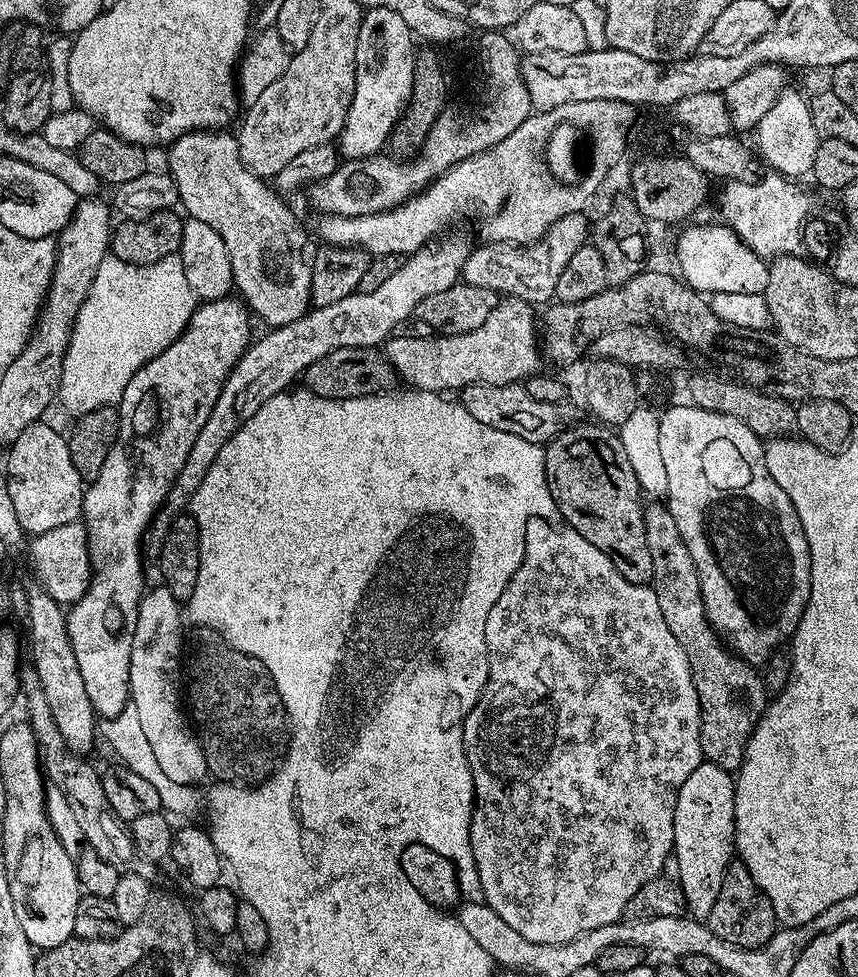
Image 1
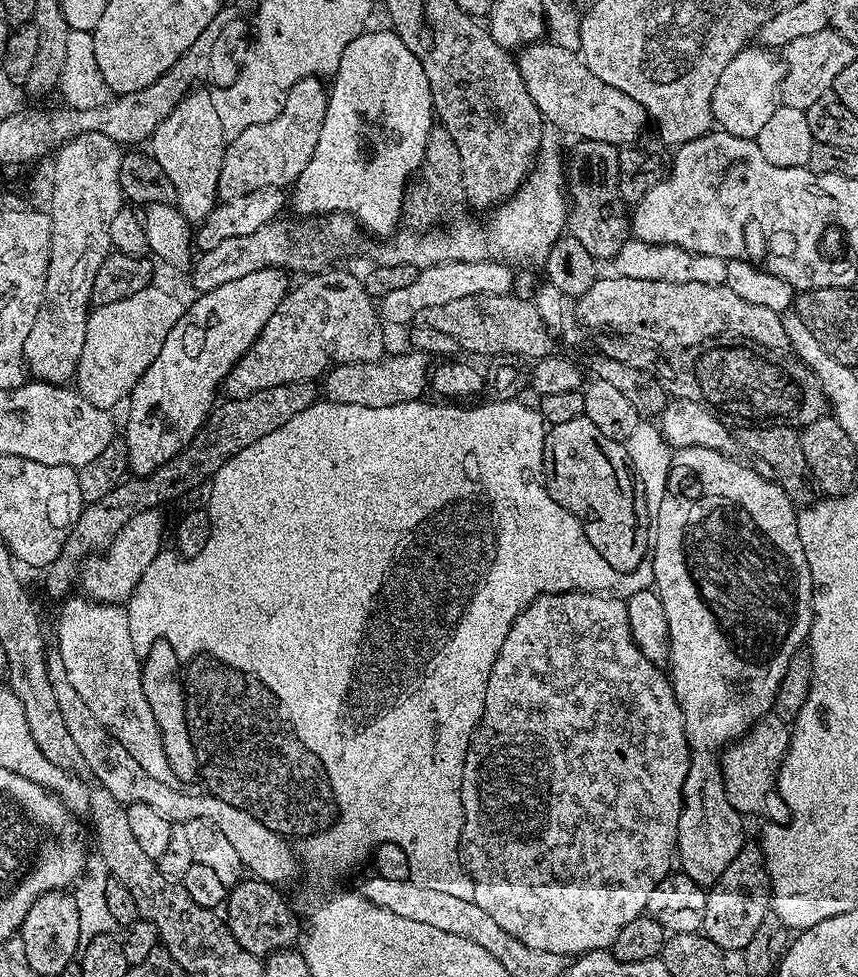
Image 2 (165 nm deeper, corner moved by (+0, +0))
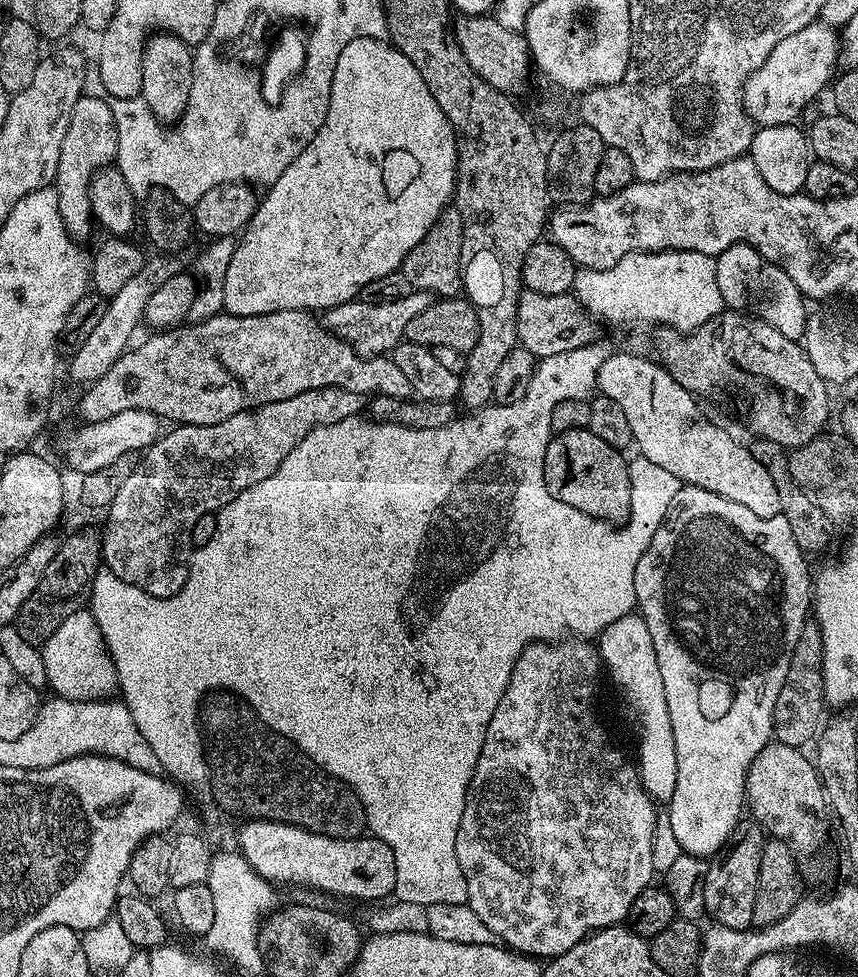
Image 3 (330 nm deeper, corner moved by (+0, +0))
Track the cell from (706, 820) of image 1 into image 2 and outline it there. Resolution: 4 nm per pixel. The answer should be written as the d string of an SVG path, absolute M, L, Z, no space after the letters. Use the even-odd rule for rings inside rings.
M690 445L684 448L676 448L672 452L672 465L668 471L668 485L666 494L662 498L662 506L654 514L654 543L650 548L650 563L652 565L651 583L654 591L660 596L662 610L666 610L666 622L668 623L668 658L667 663L672 664L670 679L676 700L684 715L686 726L686 738L688 748L692 752L692 765L688 771L688 777L684 783L684 809L678 818L678 838L676 839L676 851L678 853L679 867L694 882L711 886L716 883L722 870L734 862L734 854L742 850L746 842L744 836L744 824L741 813L730 806L728 795L724 793L724 782L720 778L720 765L718 753L725 746L741 736L747 734L756 722L763 716L772 712L772 703L778 694L778 686L782 682L782 674L786 674L786 666L790 666L790 658L808 639L808 632L812 628L812 579L810 578L810 566L806 562L806 554L802 550L802 538L798 538L798 522L796 514L797 505L782 490L782 486L767 475L759 476L752 468L747 468L740 460L735 460L734 455L728 452L719 452L716 449L706 449L702 446Z

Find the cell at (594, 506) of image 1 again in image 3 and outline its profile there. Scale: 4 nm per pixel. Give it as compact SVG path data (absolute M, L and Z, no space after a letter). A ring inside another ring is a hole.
M587 427L566 430L553 435L548 442L544 481L555 500L574 506L576 512L592 516L595 520L623 522L632 512L629 461L624 460L624 456L621 449L606 446L606 442Z

